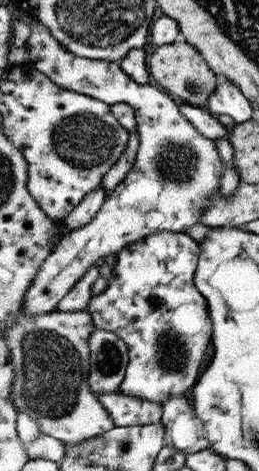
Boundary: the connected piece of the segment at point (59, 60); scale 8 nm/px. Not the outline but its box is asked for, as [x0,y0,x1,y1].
[23,19,226,317]

